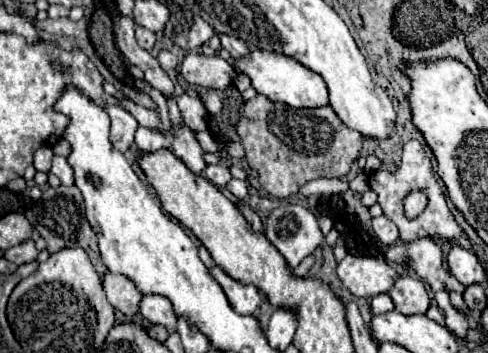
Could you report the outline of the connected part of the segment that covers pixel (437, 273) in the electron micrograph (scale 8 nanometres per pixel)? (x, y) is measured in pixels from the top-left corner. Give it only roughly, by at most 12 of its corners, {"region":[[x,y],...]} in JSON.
{"region":[[432,238],[390,246],[386,258],[408,262],[432,292],[464,286],[444,266]]}

